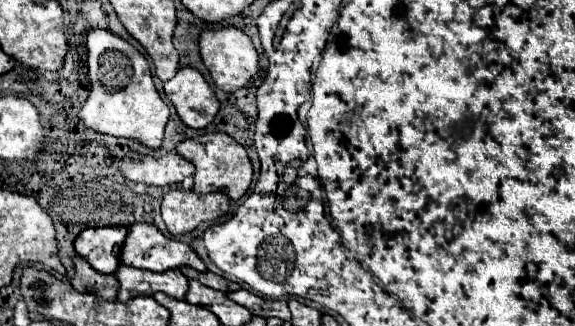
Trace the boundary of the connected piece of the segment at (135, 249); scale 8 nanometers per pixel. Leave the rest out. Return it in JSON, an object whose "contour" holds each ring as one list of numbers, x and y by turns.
{"contour":[[132,224,128,228,128,236,122,246,122,264,142,268,142,270,152,270,152,272,166,272,166,270,180,268,180,266,190,266,200,272,206,270,206,264,200,260,200,256,188,244,178,242,178,240,168,240,152,224]]}

